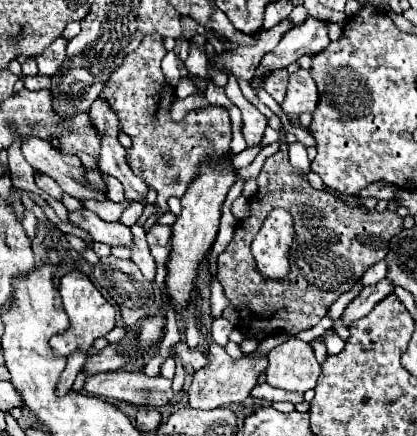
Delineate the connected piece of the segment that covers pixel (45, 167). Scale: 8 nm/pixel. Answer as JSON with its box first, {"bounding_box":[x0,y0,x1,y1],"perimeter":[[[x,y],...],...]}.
{"bounding_box":[21,136,107,200],"perimeter":[[[37,136],[23,138],[21,152],[35,170],[51,176],[61,186],[63,192],[75,196],[77,200],[81,198],[105,200],[107,198],[101,192],[95,192],[87,184],[87,180],[83,180],[83,164],[75,154],[55,152],[51,142],[41,140]]]}

